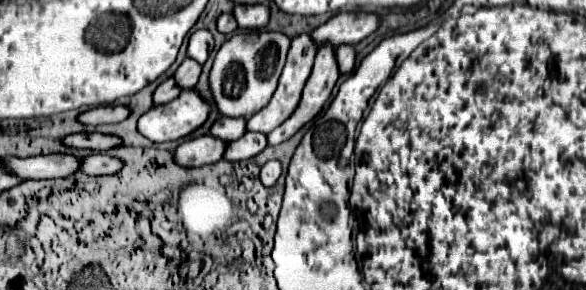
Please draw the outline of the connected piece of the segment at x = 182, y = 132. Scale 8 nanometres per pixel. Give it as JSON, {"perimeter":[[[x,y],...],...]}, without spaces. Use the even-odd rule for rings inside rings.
{"perimeter":[[[184,89],[174,101],[148,109],[138,119],[138,131],[154,141],[176,141],[198,129],[210,113],[210,105],[192,89]]]}

